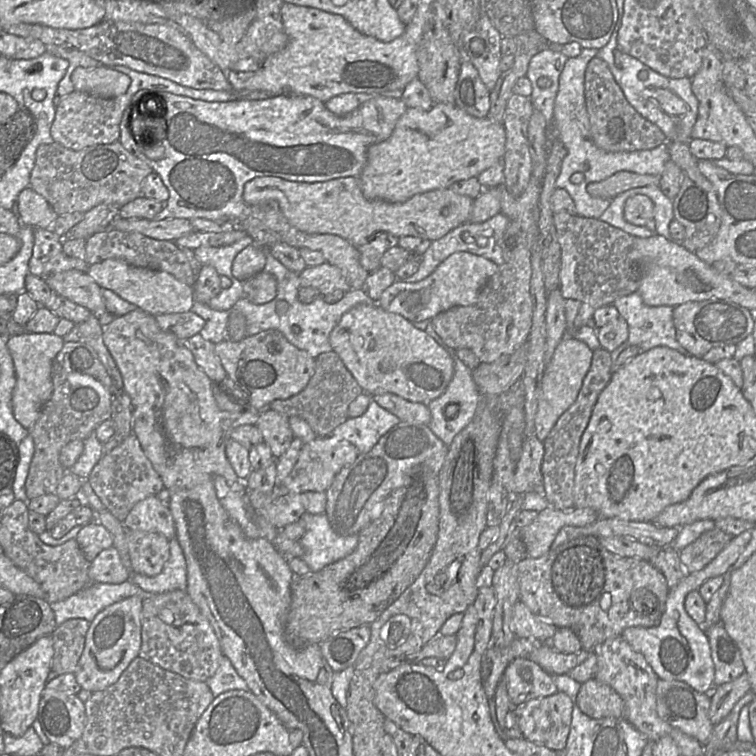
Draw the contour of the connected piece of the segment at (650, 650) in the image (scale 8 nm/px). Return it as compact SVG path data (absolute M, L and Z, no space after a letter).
M752 530L735 536L726 547L704 569L687 574L676 586L671 588L666 600L665 611L656 627L629 627L621 637L631 647L643 654L660 679L682 681L701 693L711 693L714 689L715 666L711 656L709 639L705 631L686 612L684 602L687 594L699 590L710 578L723 576L729 571L752 537Z

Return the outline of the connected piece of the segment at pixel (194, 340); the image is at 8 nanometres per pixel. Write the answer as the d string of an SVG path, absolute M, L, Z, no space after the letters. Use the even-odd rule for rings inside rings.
M196 334L183 341L192 352L197 365L215 384L220 384L227 378L220 358L215 353L215 344Z

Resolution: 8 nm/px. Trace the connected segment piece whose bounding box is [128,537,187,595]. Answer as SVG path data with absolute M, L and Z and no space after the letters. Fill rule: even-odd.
M177 537L169 541L169 559L157 576L130 574L129 581L151 594L162 594L173 590L186 591L187 570L182 548Z

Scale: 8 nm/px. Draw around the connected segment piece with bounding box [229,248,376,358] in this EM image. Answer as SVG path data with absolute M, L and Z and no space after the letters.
M268 248L263 249L266 264L262 271L272 274L276 278L277 294L275 298L271 302L261 305L240 298L229 311L230 313L241 313L245 317L247 336L275 329L280 331L292 345L300 350L305 350L310 356L316 358L322 353L333 351L329 341L330 333L347 311L359 304L376 303L364 289L356 289L345 292L342 299L333 304L325 302L322 295L309 304L303 304L298 299L298 292L301 288L299 273L287 269L271 254Z

